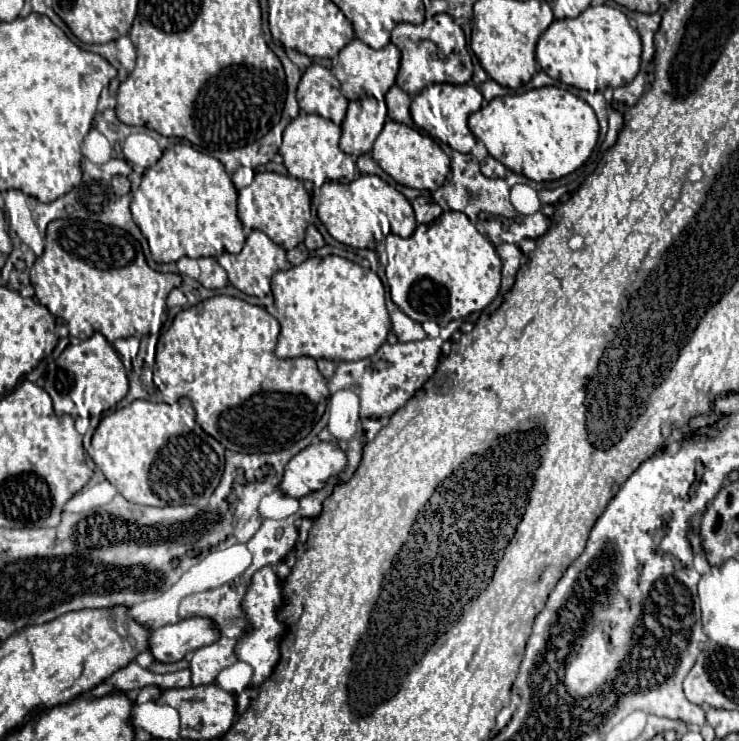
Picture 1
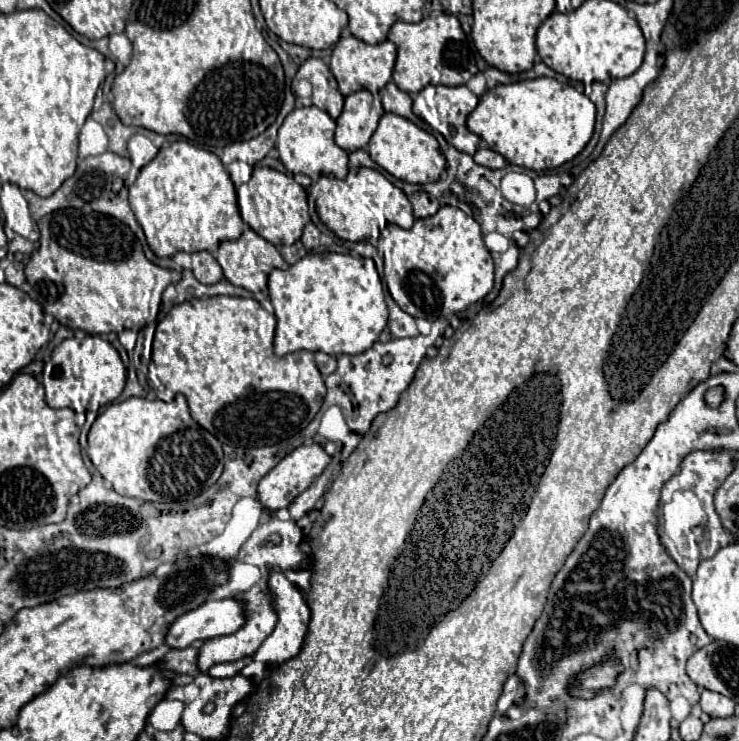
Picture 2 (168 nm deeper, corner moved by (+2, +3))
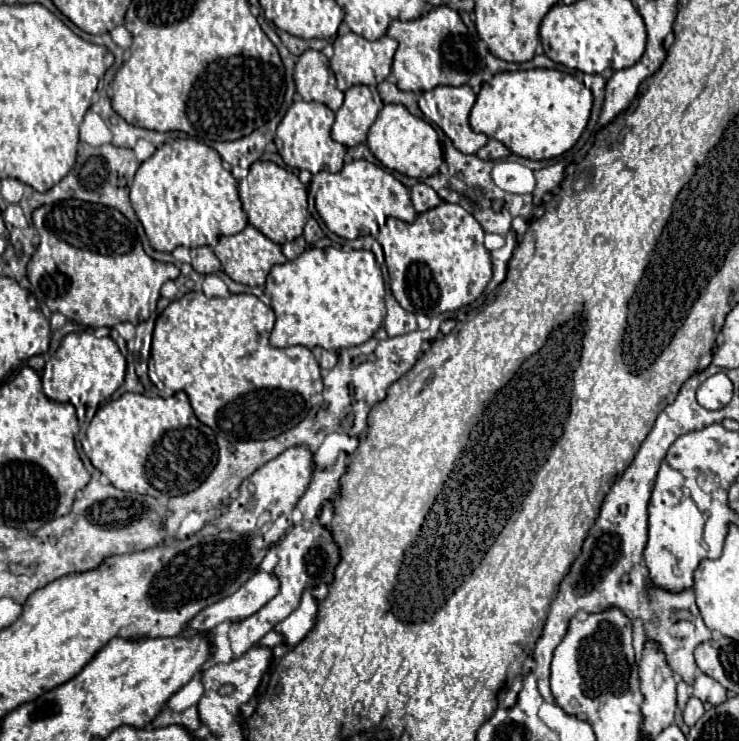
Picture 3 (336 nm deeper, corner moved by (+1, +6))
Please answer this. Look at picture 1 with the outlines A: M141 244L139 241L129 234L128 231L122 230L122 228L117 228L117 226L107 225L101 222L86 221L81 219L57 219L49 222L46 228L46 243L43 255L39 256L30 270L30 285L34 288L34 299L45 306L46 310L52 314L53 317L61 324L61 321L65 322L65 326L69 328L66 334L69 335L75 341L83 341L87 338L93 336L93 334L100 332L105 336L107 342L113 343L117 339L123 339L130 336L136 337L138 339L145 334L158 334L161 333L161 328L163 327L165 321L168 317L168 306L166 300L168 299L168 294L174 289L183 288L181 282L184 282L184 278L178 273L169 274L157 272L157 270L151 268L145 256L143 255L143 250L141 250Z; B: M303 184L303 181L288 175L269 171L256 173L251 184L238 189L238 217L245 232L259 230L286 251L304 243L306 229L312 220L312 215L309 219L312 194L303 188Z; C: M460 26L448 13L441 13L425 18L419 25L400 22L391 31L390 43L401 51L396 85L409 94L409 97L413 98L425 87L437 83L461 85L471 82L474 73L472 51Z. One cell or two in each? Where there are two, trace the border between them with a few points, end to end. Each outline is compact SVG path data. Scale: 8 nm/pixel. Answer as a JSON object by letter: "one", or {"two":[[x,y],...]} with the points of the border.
{"A":"one","B":"one","C":"one"}

